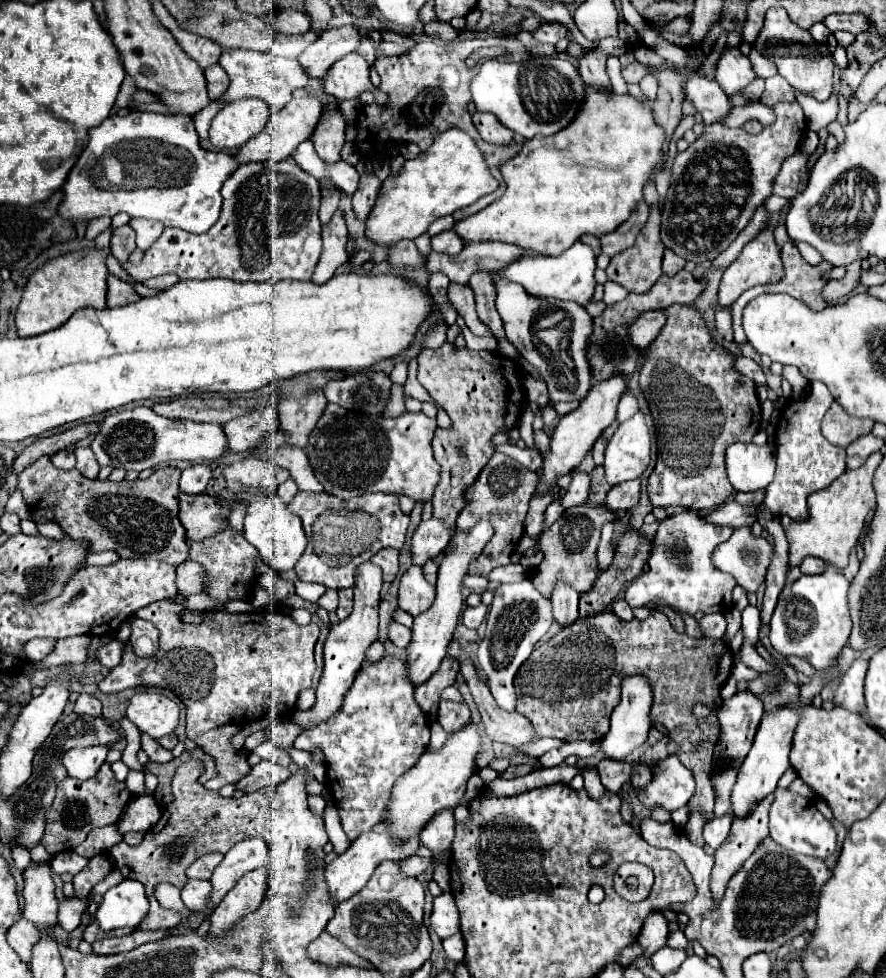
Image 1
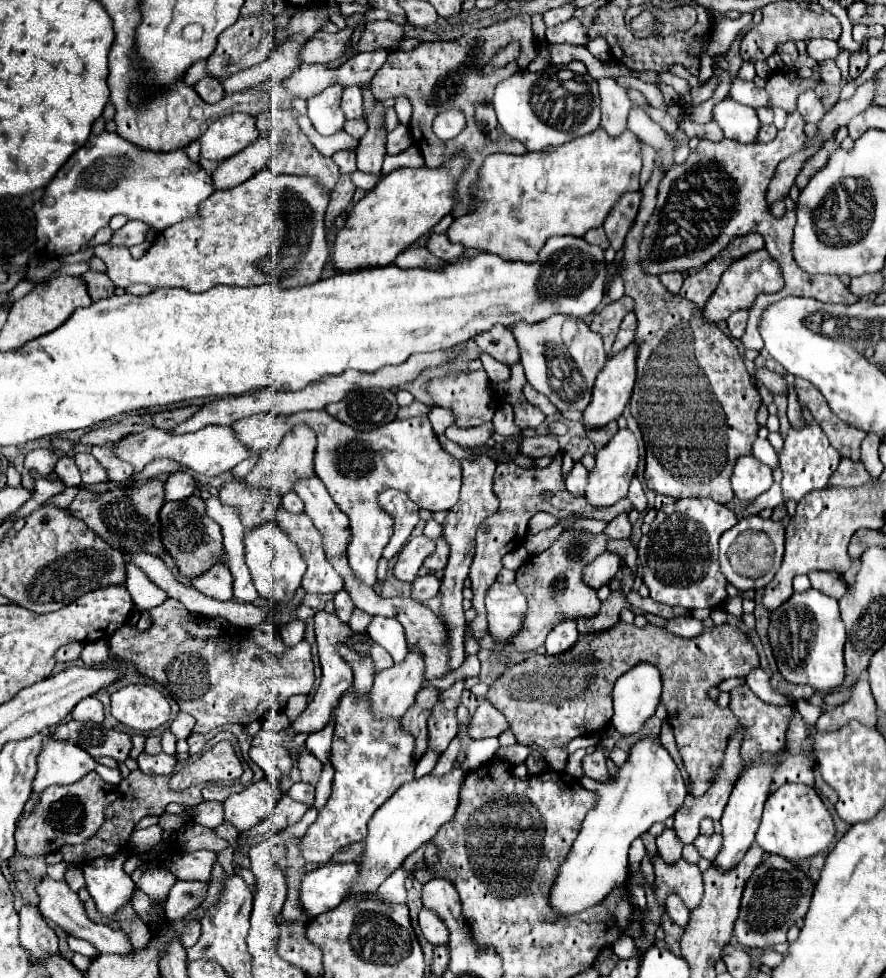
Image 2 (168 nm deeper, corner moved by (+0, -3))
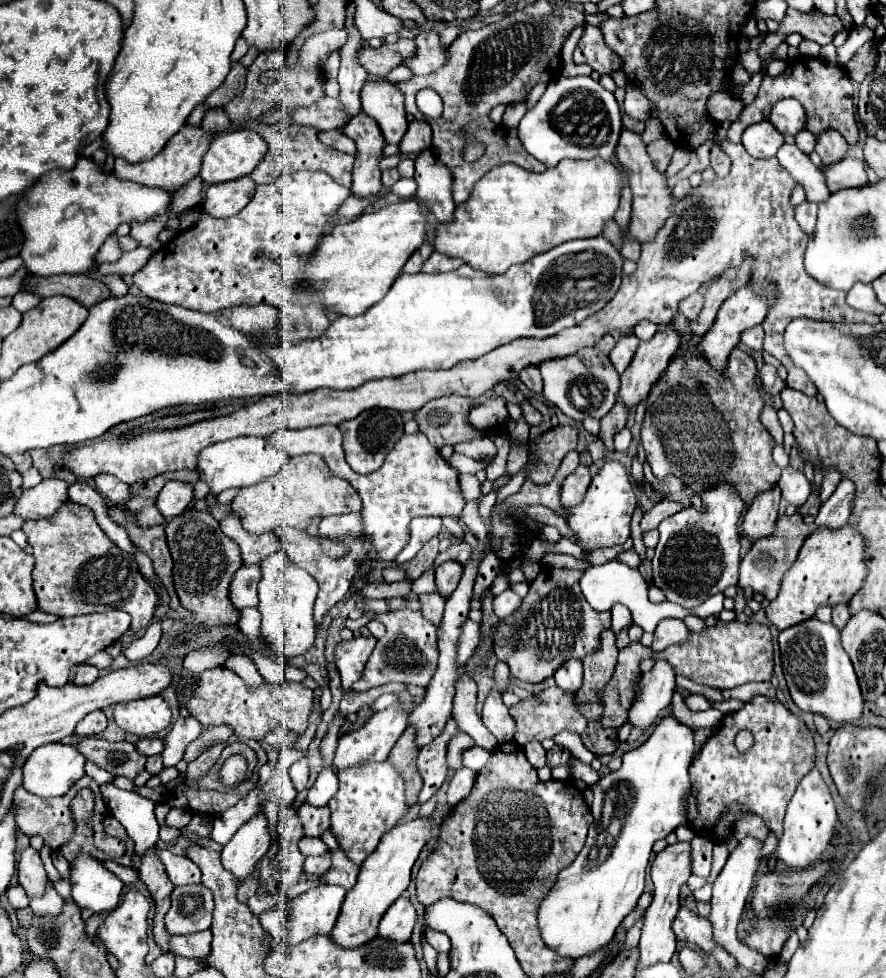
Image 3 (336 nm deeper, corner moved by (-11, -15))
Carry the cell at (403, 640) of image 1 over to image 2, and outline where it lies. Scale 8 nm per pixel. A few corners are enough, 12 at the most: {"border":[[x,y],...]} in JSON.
{"border":[[374,616],[368,636],[394,662],[406,658],[404,628],[398,620]]}

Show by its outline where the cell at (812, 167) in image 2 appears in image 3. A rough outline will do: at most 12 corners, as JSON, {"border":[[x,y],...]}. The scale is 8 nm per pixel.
{"border":[[843,158],[825,168],[829,192],[865,186],[863,160]]}

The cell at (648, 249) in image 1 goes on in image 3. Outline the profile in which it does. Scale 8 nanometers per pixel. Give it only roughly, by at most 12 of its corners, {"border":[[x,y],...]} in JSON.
{"border":[[681,312],[681,346],[647,396],[659,480],[723,482],[749,506],[775,486],[755,360],[717,372]]}

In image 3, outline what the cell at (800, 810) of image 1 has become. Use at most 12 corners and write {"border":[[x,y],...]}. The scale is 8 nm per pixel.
{"border":[[819,770],[797,786],[775,858],[821,862],[837,810]]}

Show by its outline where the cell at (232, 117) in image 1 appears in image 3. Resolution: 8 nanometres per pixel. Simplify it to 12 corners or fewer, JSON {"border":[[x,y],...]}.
{"border":[[253,130],[221,134],[199,176],[209,184],[253,172],[267,144]]}

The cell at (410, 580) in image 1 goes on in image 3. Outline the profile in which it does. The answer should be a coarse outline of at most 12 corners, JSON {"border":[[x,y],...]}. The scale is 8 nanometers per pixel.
{"border":[[445,562],[435,568],[435,584],[449,598],[461,578],[461,564]]}

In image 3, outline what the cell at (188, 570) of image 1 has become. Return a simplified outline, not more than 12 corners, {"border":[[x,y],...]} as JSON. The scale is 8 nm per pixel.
{"border":[[241,566],[229,586],[237,610],[257,606],[259,566]]}

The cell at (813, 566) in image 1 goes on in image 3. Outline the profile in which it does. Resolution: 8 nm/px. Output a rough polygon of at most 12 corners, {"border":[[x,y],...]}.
{"border":[[833,604],[833,620],[843,628],[851,618],[849,604]]}

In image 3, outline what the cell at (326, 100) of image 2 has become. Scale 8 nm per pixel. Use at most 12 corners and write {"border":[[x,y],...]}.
{"border":[[349,4],[345,28],[353,32],[341,48],[337,82],[347,118],[361,112],[367,72],[353,64],[363,40],[353,26]]}

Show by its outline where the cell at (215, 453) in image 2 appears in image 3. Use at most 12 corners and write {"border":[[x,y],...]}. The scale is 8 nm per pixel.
{"border":[[267,438],[205,448],[197,474],[209,496],[269,478],[289,458]]}

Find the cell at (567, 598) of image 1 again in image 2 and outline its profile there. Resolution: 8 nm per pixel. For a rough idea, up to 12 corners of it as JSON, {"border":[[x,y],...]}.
{"border":[[576,620],[560,622],[546,638],[546,654],[558,656],[578,642]]}

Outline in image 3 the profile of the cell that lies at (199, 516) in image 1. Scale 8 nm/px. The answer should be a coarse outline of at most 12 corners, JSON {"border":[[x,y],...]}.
{"border":[[211,514],[169,520],[179,600],[201,628],[235,624],[243,564]]}

